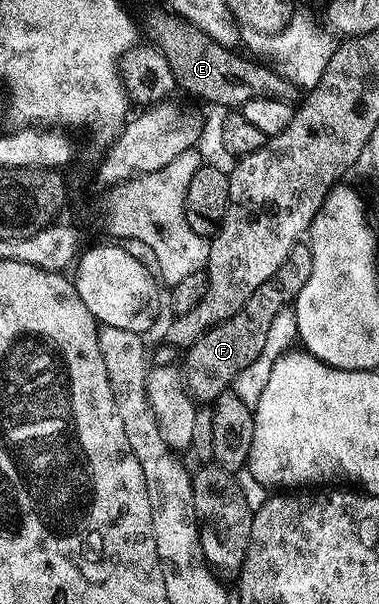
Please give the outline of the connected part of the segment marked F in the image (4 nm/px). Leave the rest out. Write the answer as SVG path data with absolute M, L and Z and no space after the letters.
M299 245L292 249L288 261L276 269L276 273L232 317L228 317L220 325L208 329L185 352L186 385L190 388L195 400L202 405L213 404L220 393L231 390L234 378L252 361L260 357L264 349L264 341L268 341L272 321L276 313L280 313L287 305L293 304L294 298L304 289L304 285L312 277L312 253L309 246Z

